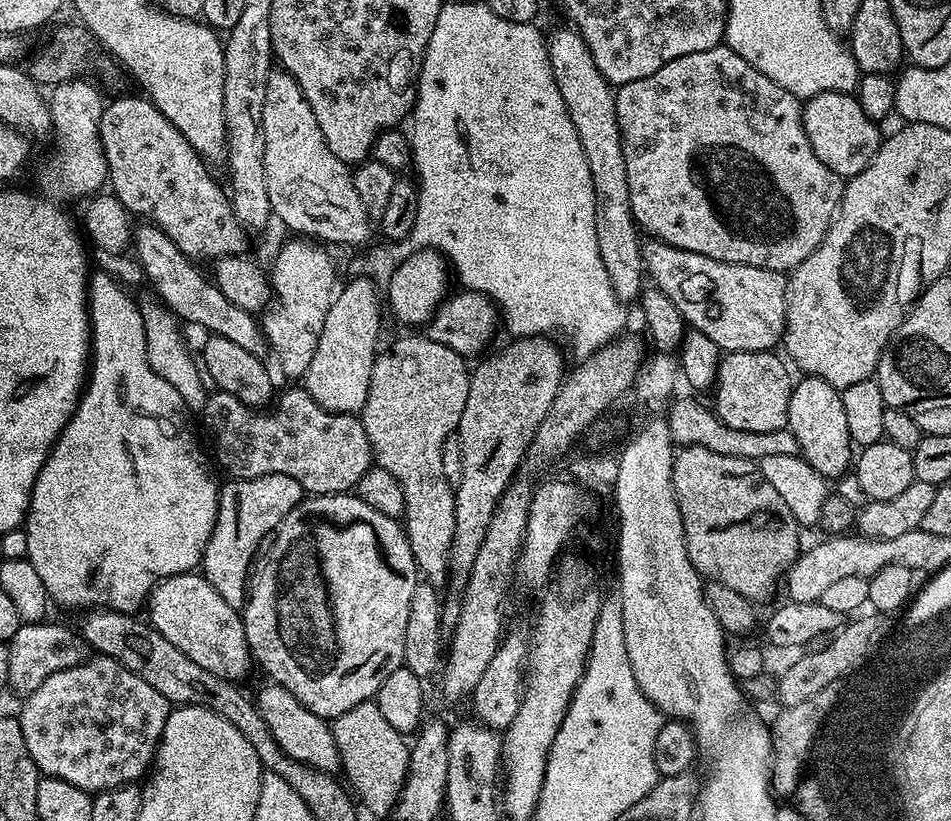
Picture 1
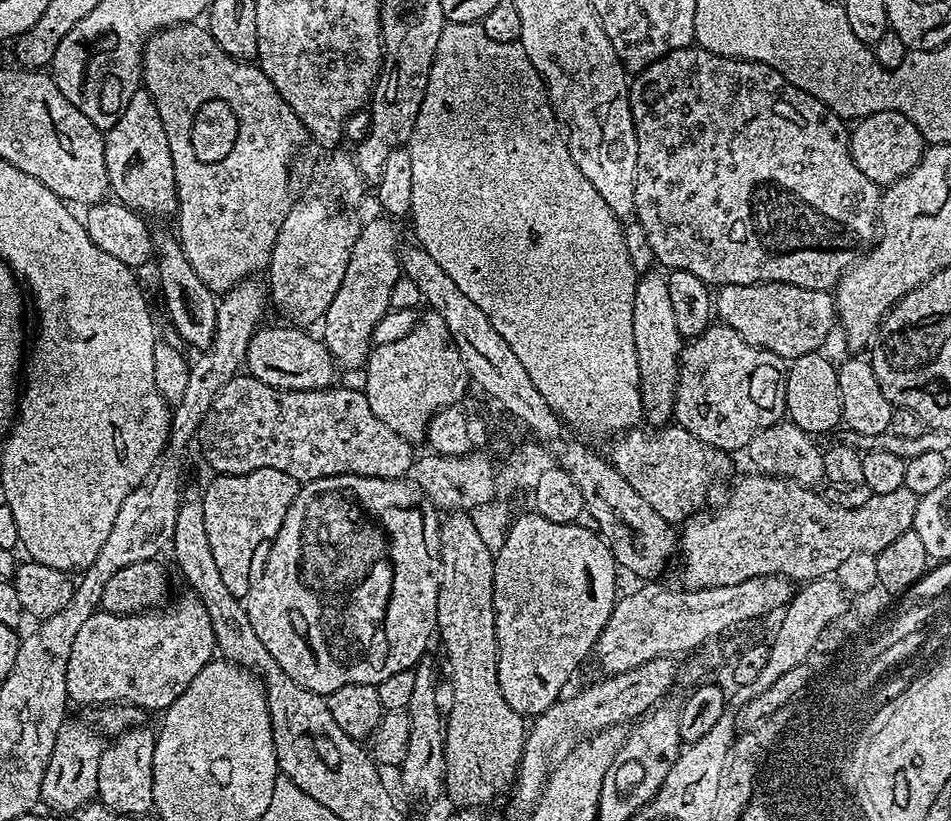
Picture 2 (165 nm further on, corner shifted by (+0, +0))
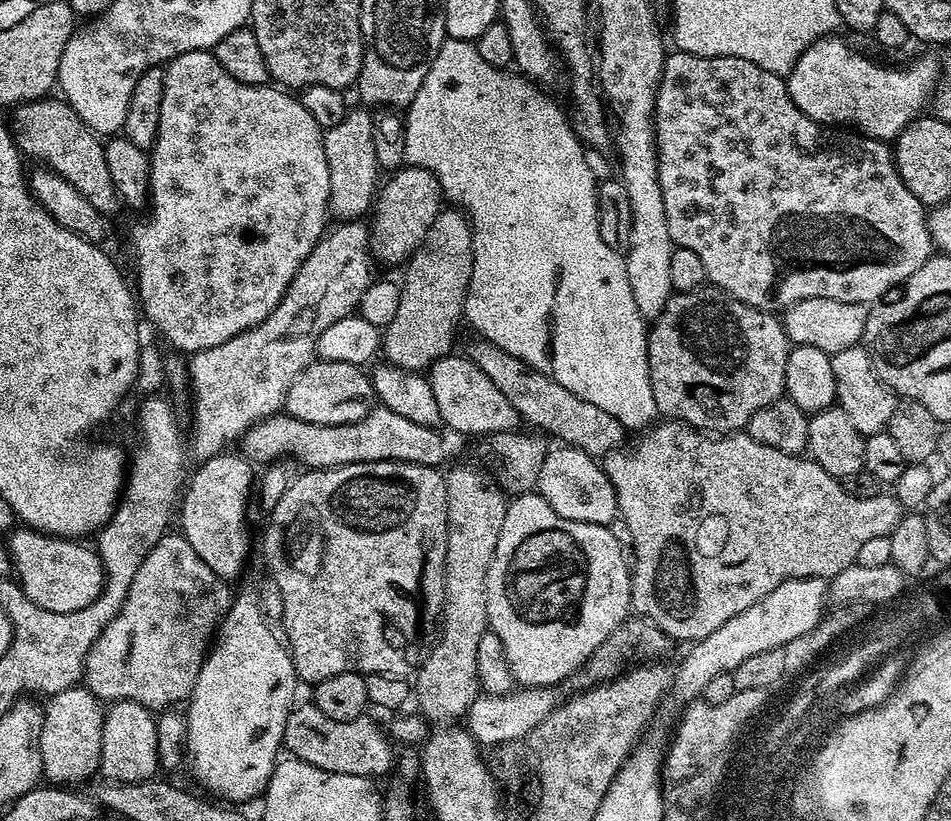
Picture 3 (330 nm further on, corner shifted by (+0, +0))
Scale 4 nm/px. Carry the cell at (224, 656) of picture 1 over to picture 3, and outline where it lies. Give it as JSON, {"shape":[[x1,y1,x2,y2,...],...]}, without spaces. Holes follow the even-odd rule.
{"shape":[[20,526,7,537,8,552,12,558,15,579,20,589,34,602,34,606,42,606,42,610,50,610,54,614,70,614,74,610,82,610,90,606,102,594,104,589,104,563,95,547,86,545,76,538,50,536,46,532,35,532,33,528]]}

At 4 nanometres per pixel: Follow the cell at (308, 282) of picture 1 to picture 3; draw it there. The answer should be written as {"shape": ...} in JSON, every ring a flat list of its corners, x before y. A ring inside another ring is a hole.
{"shape":[[349,107,346,118,342,118,342,122,338,122,338,126,324,132,326,166,330,166,328,206,331,215,340,222,361,219,373,207,374,197,378,191,372,112,367,107,359,107]]}

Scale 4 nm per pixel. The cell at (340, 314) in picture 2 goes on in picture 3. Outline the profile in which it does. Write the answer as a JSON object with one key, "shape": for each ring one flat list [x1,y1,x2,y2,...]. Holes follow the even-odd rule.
{"shape":[[405,166,391,173,388,181,374,197,374,207,370,216,370,247,373,257,384,264,403,265,412,251,419,246,422,238,426,238,426,230,434,222,434,218,442,210,442,193,438,186,438,178,425,168]]}

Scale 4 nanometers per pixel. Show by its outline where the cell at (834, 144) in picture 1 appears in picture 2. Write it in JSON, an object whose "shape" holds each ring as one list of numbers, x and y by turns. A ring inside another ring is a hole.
{"shape":[[882,110,869,116,861,116,859,120,851,125,848,133,848,149,854,158,854,166,870,178,870,182,881,186,892,184,900,180,922,158,926,147,924,135,906,118,906,114,894,110]]}

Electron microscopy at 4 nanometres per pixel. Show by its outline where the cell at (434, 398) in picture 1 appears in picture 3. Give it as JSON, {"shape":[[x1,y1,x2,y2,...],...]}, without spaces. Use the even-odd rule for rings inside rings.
{"shape":[[448,206,434,218,426,238,412,251,403,265,404,280,399,281,400,297,394,322,390,322,382,332,382,356,387,363,410,372,423,373,432,367,435,360,449,355,456,340,456,327,462,324,464,299,470,286,472,273,472,225,467,216,455,207]]}

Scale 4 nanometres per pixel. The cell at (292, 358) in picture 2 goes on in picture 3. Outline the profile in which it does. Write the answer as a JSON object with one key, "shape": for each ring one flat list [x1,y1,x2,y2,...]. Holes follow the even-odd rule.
{"shape":[[317,359,315,362,308,364,306,370,302,370,302,374,298,374,298,378,290,386,290,390,284,399,283,411,302,422,338,426,339,424,349,424,350,422,358,422,362,418,366,418,366,414,371,412,373,407,372,381,369,373,361,365]]}

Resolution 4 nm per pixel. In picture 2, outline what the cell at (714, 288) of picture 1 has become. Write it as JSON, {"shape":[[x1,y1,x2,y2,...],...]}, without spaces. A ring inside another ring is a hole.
{"shape":[[778,282,746,286,725,284,715,293,714,312,719,323,738,330,746,342,770,350,786,362,820,352,824,339,838,324,836,302,831,291,806,290,802,286]]}

